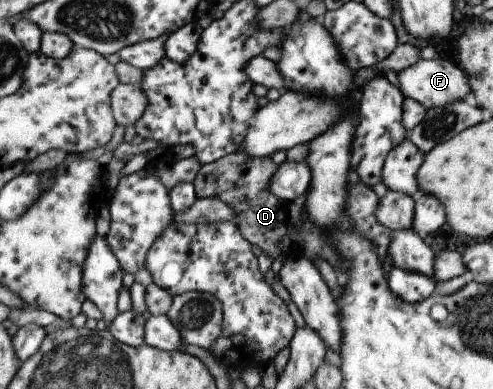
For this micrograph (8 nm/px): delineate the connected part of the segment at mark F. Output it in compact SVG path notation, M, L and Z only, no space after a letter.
M442 58L420 59L410 67L399 72L397 79L400 83L403 97L415 99L426 110L428 108L450 104L453 101L462 100L463 97L466 97L471 92L467 75L458 69L453 62Z

